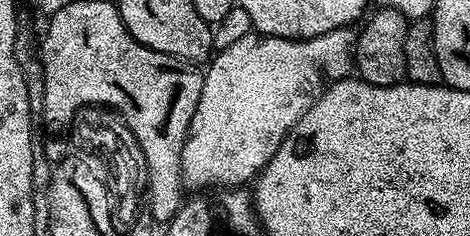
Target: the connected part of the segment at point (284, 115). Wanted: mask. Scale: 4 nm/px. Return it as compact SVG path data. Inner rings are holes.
M351 27L335 28L321 36L315 36L312 40L287 40L281 36L266 36L263 34L245 34L242 38L238 38L238 42L234 42L230 46L219 49L211 57L210 63L207 65L206 71L203 73L204 85L202 86L202 94L198 98L198 106L194 110L194 118L188 127L188 137L184 140L182 146L182 174L184 175L185 185L192 190L212 190L217 186L244 186L244 183L255 181L260 175L260 171L267 166L270 158L278 150L281 142L288 137L288 132L302 118L302 114L306 114L308 107L316 101L321 91L328 87L333 80L343 80L349 75L350 69L354 64L354 32Z

